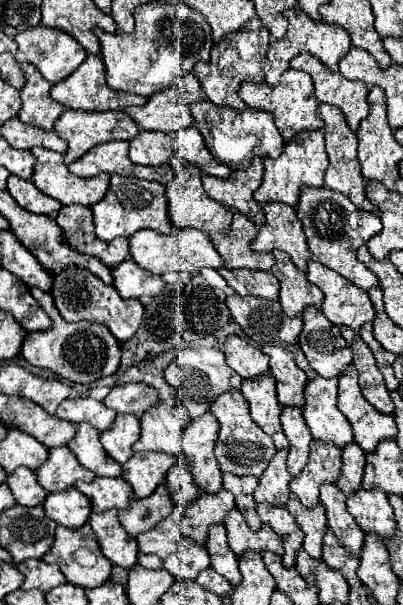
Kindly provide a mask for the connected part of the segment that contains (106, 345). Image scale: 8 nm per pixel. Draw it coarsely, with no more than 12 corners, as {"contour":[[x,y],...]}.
{"contour":[[30,293],[52,319],[22,355],[82,385],[116,373],[120,343],[104,325],[66,323],[50,293]]}

